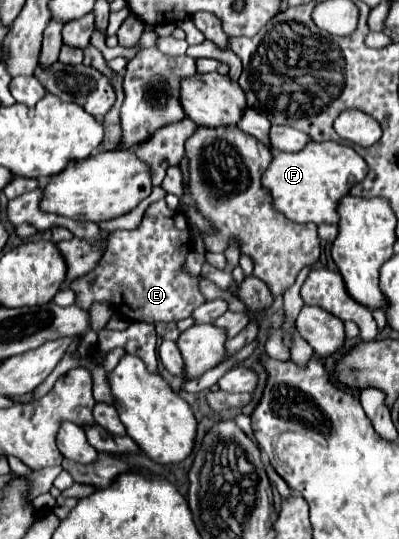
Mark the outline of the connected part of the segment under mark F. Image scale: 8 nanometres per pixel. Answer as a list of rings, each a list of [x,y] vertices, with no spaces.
[[[309,142],[299,152],[275,152],[273,162],[263,174],[263,186],[271,190],[277,210],[297,224],[337,224],[339,200],[349,190],[363,182],[369,172],[365,160],[351,148],[337,142]]]

